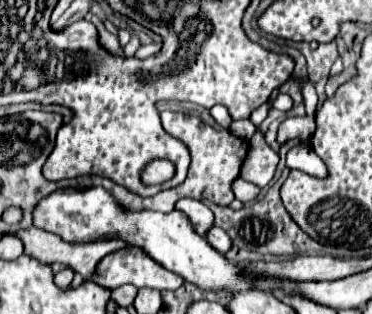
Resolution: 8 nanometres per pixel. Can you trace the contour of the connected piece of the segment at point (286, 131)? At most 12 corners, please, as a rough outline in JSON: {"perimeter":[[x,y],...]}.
{"perimeter":[[314,116],[286,118],[278,144],[292,138],[308,142],[316,130]]}

